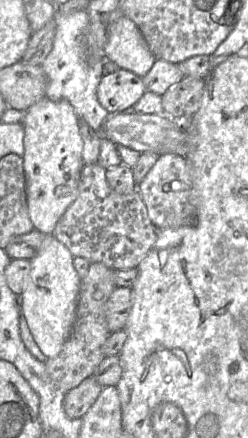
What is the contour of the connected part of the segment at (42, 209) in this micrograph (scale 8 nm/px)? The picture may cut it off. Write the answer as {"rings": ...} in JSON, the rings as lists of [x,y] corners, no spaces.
{"rings":[[[46,96],[25,112],[23,164],[28,213],[34,229],[44,234],[52,234],[58,220],[75,201],[79,192],[84,166],[79,118],[70,102],[65,99],[51,101]]]}

